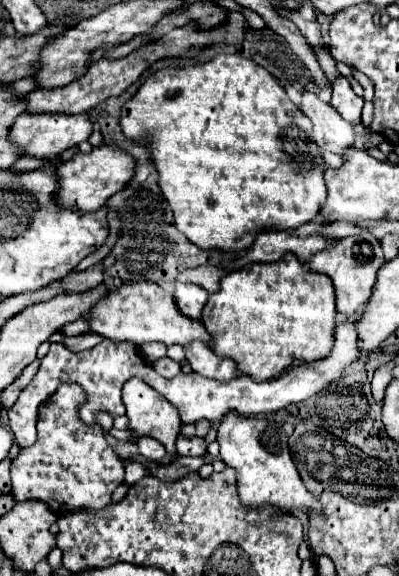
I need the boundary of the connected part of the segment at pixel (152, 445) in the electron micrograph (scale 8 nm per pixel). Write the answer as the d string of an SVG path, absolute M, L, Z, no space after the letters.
M143 437L143 439L139 439L137 441L137 445L139 445L139 453L145 457L145 459L149 459L149 461L161 461L163 457L165 457L165 447L159 443L159 441L155 441L155 439L147 439L147 437Z

